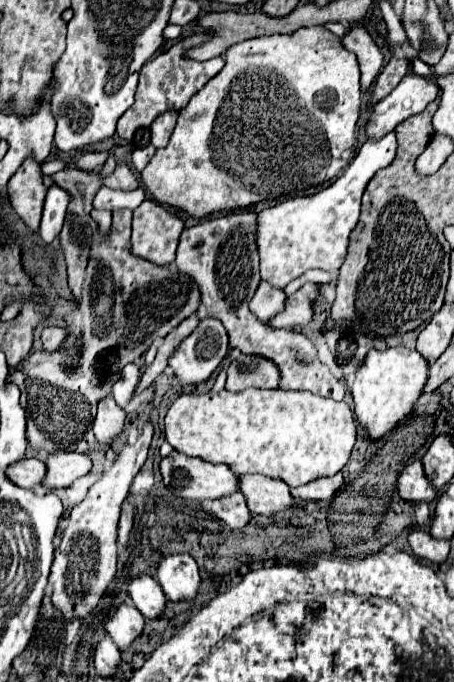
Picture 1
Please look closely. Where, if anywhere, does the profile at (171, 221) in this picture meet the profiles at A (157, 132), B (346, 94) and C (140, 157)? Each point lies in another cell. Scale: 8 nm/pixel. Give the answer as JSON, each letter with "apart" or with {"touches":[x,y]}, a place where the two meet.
{"A":"apart","B":{"touches":[157,200]},"C":"apart"}

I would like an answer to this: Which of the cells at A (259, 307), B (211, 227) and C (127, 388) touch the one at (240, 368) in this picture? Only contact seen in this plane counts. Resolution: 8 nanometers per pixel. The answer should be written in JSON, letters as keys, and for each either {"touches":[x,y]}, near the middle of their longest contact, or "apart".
{"A":"apart","B":{"touches":[268,358]},"C":"apart"}

